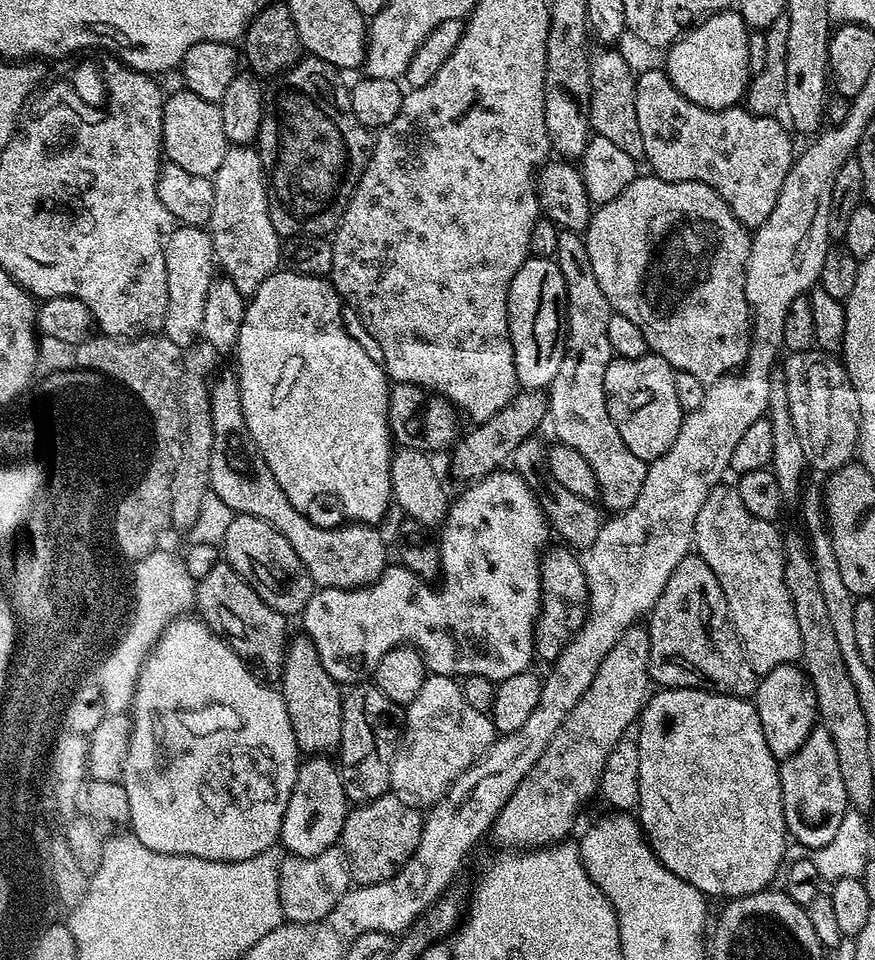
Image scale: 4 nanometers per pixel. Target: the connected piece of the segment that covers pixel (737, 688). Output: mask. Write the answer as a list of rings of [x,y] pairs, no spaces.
[[[689,554],[682,558],[682,562],[678,562],[678,566],[674,566],[674,574],[670,574],[670,582],[666,582],[658,602],[652,607],[646,627],[650,638],[648,675],[653,685],[661,689],[704,688],[708,692],[720,692],[723,696],[755,697],[758,673],[744,657],[744,647],[732,629],[722,586],[718,578],[714,578],[714,570],[706,566],[701,556]]]

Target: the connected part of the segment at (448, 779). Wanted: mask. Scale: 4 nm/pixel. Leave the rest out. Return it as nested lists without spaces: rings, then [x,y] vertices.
[[[427,675],[418,694],[407,705],[402,724],[402,740],[391,764],[391,782],[389,787],[399,795],[408,797],[422,806],[430,806],[447,795],[449,786],[484,756],[496,737],[491,717],[484,712],[474,710],[465,700],[460,690],[461,683],[451,676]]]

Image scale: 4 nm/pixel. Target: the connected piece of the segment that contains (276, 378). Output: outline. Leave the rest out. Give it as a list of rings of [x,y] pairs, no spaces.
[[[277,270],[258,286],[256,293],[247,301],[244,309],[244,321],[242,330],[238,334],[238,342],[234,349],[236,356],[236,369],[234,375],[240,383],[240,401],[242,402],[242,414],[246,418],[246,426],[251,443],[258,455],[270,466],[270,474],[274,474],[274,482],[282,486],[288,501],[299,512],[311,513],[319,496],[333,496],[345,521],[354,524],[379,525],[389,508],[393,507],[392,487],[390,486],[390,462],[394,451],[392,432],[388,428],[388,389],[390,381],[387,372],[384,371],[381,361],[375,355],[372,356],[348,333],[344,325],[344,312],[340,293],[332,285],[331,279],[322,276],[307,276],[291,270]]]

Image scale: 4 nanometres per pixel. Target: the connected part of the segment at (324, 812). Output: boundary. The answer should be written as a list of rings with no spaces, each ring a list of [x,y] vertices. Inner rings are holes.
[[[312,754],[301,763],[296,771],[294,790],[290,790],[290,802],[286,802],[286,814],[282,818],[282,830],[280,831],[279,843],[284,844],[284,852],[294,856],[317,856],[327,848],[337,847],[344,819],[350,811],[350,801],[344,792],[344,778],[340,775],[337,765],[332,764],[327,755]]]

